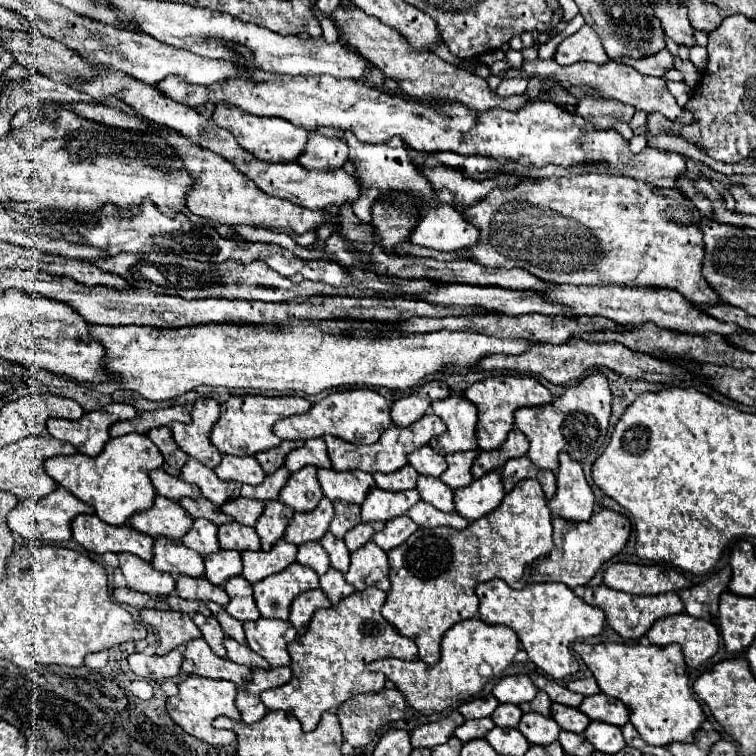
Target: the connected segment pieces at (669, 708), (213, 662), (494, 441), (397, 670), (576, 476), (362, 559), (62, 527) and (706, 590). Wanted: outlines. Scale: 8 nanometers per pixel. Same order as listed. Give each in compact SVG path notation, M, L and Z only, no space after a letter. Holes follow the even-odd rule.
M575 642L573 650L593 672L601 692L621 700L629 708L631 724L641 738L653 746L671 742L693 742L705 722L705 712L689 688L687 666L681 646L643 646L643 644L585 644Z
M203 638L187 642L187 650L183 654L183 670L187 674L197 674L205 678L229 680L237 688L247 686L251 680L251 668L215 656Z
M489 376L483 382L475 382L471 388L465 390L465 398L469 398L479 410L479 424L477 424L477 440L481 450L497 450L503 446L507 434L513 428L513 412L521 406L541 406L553 400L551 392L533 376Z
M473 618L455 624L445 634L441 642L441 660L435 666L423 664L421 660L405 662L397 658L383 658L371 662L367 668L375 672L383 672L391 682L395 682L395 686L405 694L409 706L413 706L423 714L431 714L431 712L441 712L453 704L471 700L477 692L483 690L483 686L491 678L501 676L501 672L513 662L517 650L519 650L519 638L511 628L485 624L479 618ZM483 662L489 664L491 668L479 668Z
M559 454L559 474L557 474L557 494L551 498L549 508L555 516L565 520L583 522L589 520L595 506L595 494L585 480L579 462L571 460L569 454Z
M367 542L361 550L351 554L351 568L345 574L345 580L355 586L355 590L365 590L369 586L377 586L389 592L389 558L375 544Z
M57 488L43 500L25 500L17 504L17 510L11 510L7 516L7 524L11 532L27 538L27 540L45 540L45 542L63 542L71 540L71 522L77 514L91 514L93 508L79 498L75 498L69 490Z
M725 566L723 570L719 570L717 574L707 578L703 584L681 590L679 596L685 604L685 612L695 618L717 624L719 622L719 612L717 612L719 596L727 590L729 580L731 580L731 568Z

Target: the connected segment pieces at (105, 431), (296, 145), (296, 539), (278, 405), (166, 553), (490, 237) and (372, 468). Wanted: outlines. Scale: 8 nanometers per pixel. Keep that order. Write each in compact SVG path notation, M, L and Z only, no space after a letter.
M107 404L101 410L85 412L79 420L51 418L47 432L63 442L73 444L81 454L99 456L109 440L109 428L119 420L133 420L137 410L129 404Z
M217 104L215 112L213 112L213 120L217 126L229 130L235 140L253 156L267 160L267 162L295 162L309 140L309 132L301 126L293 126L289 120L283 118L267 118L267 116L253 116L243 112L237 106L229 106L229 104Z
M323 498L315 510L293 516L289 528L285 530L283 540L295 546L311 540L319 540L329 530L331 520L333 520L333 504L331 500Z
M245 394L231 396L225 402L221 418L211 430L211 442L221 454L237 454L237 456L255 456L257 452L275 448L281 440L273 434L273 424L281 418L303 414L311 408L311 402L303 396L261 396L261 394Z
M159 536L155 538L155 546L153 546L153 566L161 572L169 572L175 578L181 574L187 576L203 576L205 574L205 566L203 566L203 558L187 548L181 540L175 538L165 538Z
M579 174L521 182L513 190L493 190L485 202L469 208L465 218L481 230L481 242L465 252L479 264L491 268L523 268L551 284L669 288L689 298L695 306L715 306L721 304L721 296L701 274L705 254L703 232L697 222L689 222L689 218L703 218L703 214L687 202L691 200L679 190L659 190L629 176Z
M425 414L421 420L417 420L409 428L397 428L397 426L387 428L381 434L381 438L371 446L349 444L349 442L343 442L335 436L323 436L323 440L327 442L327 450L329 450L333 470L363 470L363 472L373 474L373 472L395 472L395 470L403 468L407 464L407 454L425 446L431 438L441 436L443 432L445 432L443 420L435 414Z

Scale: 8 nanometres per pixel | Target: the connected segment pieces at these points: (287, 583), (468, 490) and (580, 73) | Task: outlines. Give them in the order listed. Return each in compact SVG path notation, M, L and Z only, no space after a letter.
M291 564L279 574L273 574L261 582L253 584L255 592L255 602L263 618L277 618L277 620L287 620L291 602L307 592L307 590L317 590L319 588L319 576L315 570L301 566L301 564Z
M489 472L455 492L455 510L469 522L483 518L503 500L505 490L499 472Z
M553 58L551 60L533 60L533 62L523 62L521 66L521 76L523 78L531 78L531 76L539 76L539 78L555 78L563 88L565 86L581 86L581 84L589 84L593 88L597 88L601 94L605 94L605 98L615 98L623 104L631 104L635 110L643 110L647 114L651 112L661 112L663 116L667 116L673 122L681 122L681 124L691 124L693 116L691 112L687 112L685 108L681 108L677 104L677 100L673 98L673 94L667 88L667 82L663 78L653 78L653 76L645 76L641 72L637 72L633 66L625 66L619 62L607 62L603 66L593 64L593 62L577 62L571 66L559 66Z

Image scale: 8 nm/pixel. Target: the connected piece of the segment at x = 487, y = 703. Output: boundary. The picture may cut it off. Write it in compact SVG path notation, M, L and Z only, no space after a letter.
M489 694L489 696L483 696L483 698L475 698L471 702L465 702L459 706L459 712L469 720L469 718L485 718L485 716L491 716L491 712L499 706L499 700Z

